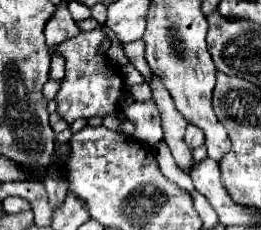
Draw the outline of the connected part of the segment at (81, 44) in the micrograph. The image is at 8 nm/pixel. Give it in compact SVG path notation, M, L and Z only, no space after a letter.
M96 28L90 32L82 32L82 36L76 36L74 40L66 40L66 44L62 44L58 52L54 52L66 60L66 76L60 82L60 90L54 102L56 102L56 112L68 124L72 124L78 118L86 118L86 120L92 116L106 118L108 114L120 112L118 108L126 88L124 88L122 76L110 64L108 56L100 52L104 38L108 38L108 34L102 28Z

